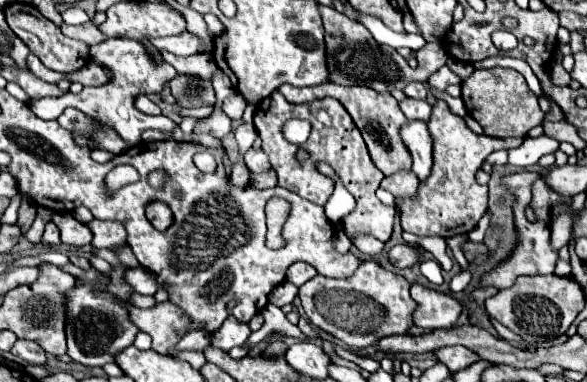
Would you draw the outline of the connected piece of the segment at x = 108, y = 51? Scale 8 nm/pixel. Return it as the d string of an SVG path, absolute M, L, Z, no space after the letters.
M104 40L100 44L94 44L90 48L90 56L96 62L102 62L106 68L112 70L114 78L98 88L86 86L80 94L64 94L60 98L40 98L40 100L30 100L30 110L42 118L42 120L57 120L62 111L67 107L76 108L82 114L86 114L88 118L92 118L96 124L104 126L104 128L112 128L128 146L136 146L140 142L140 134L144 130L157 129L161 132L172 132L174 122L164 115L148 116L136 110L134 106L134 98L138 94L150 94L156 92L160 94L164 82L168 82L172 76L176 76L176 70L162 62L156 64L148 52L144 50L144 46L140 42L134 40Z

